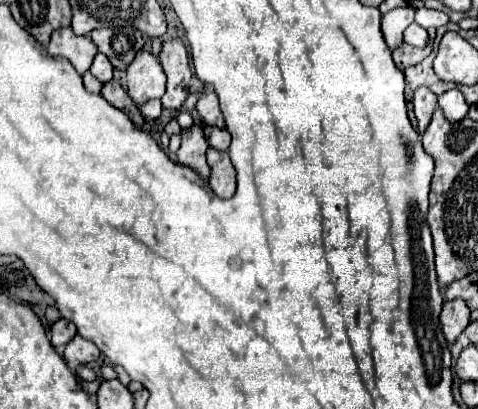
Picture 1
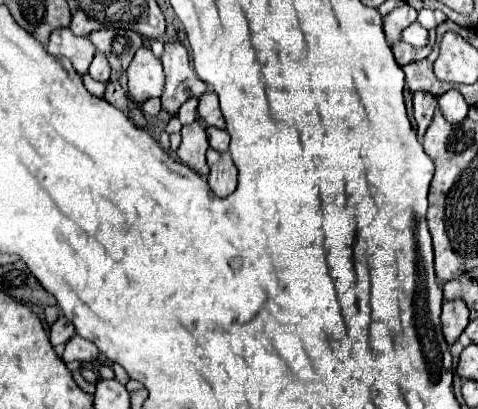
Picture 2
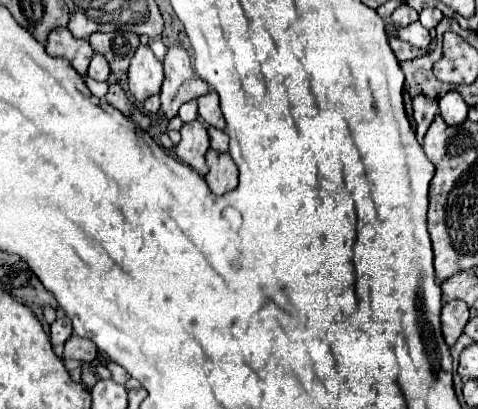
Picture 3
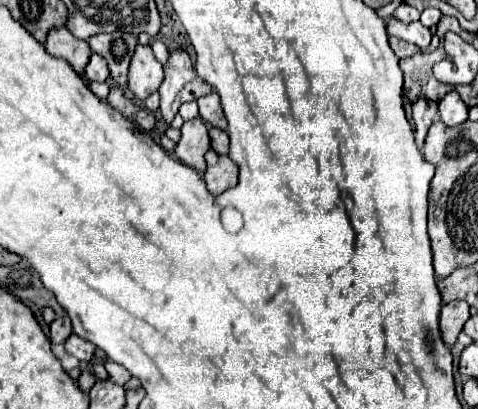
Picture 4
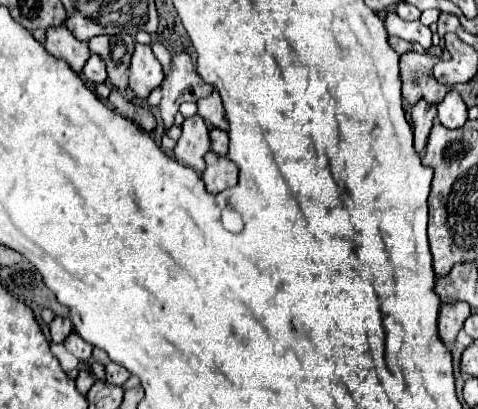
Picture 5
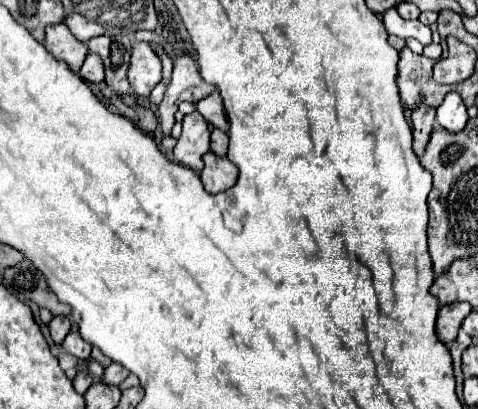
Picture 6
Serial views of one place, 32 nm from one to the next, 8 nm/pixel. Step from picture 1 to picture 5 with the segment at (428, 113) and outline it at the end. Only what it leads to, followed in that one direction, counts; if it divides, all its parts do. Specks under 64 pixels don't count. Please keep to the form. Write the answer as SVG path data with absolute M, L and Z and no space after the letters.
M420 100L418 104L412 106L412 126L414 126L414 148L418 154L422 154L428 134L434 126L434 118L436 118L436 106L426 104L424 100Z

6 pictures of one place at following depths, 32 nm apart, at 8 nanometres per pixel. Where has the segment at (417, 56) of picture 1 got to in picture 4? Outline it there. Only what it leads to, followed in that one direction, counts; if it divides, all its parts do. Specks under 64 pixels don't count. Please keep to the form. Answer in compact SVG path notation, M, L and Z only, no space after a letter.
M390 36L390 46L392 46L392 50L396 52L398 58L404 58L404 56L410 56L410 54L418 52L418 48L414 44L408 44L408 42L404 42L396 36Z

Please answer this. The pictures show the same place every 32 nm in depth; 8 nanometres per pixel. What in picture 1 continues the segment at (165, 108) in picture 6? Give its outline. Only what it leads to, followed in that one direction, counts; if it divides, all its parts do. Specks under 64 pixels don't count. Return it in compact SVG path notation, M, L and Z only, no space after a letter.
M166 40L158 58L168 76L166 94L162 96L162 106L166 110L178 110L190 94L204 92L204 84L190 70L188 52L180 40Z

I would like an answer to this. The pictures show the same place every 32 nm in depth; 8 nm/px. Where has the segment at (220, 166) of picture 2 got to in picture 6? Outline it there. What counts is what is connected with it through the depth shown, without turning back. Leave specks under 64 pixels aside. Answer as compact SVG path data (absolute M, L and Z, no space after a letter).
M212 152L204 154L204 168L200 172L200 180L208 194L220 194L232 188L236 178L238 178L238 168L228 158L220 158Z

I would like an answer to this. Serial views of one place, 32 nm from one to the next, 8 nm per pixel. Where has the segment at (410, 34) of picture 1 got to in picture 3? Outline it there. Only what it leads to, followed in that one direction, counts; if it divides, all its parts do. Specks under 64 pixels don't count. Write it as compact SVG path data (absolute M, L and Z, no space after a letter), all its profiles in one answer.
M412 22L404 28L400 28L400 32L396 32L396 36L418 48L428 48L428 44L430 44L430 32L420 22Z

